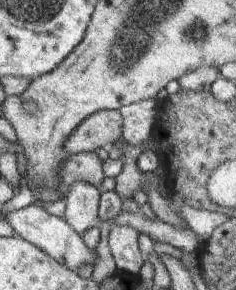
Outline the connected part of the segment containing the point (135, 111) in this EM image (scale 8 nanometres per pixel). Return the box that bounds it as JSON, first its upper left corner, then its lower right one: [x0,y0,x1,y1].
[120,99,157,146]

